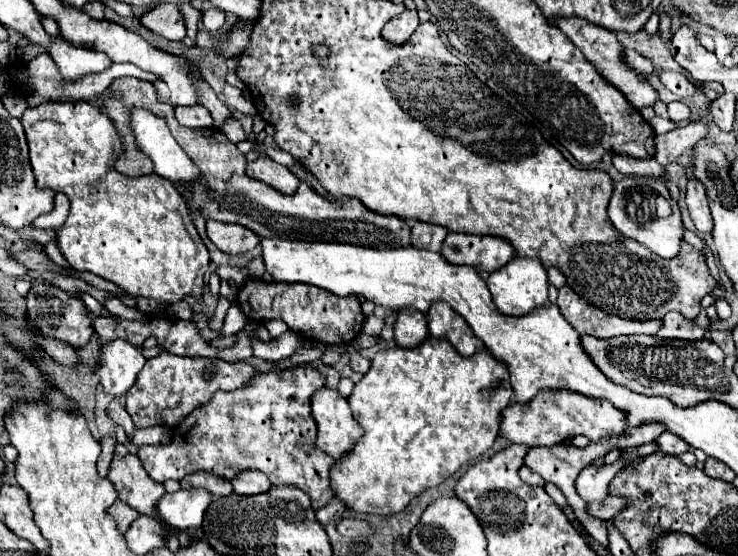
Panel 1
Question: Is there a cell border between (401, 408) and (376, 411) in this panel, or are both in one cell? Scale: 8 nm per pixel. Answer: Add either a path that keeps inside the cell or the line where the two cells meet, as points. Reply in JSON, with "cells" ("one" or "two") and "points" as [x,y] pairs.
{"cells":"one","points":[[389,400]]}

